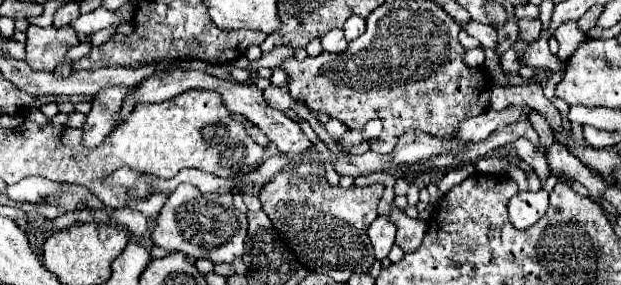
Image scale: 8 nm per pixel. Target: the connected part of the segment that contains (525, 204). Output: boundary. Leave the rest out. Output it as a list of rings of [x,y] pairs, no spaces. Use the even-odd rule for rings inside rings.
[[[518,192],[508,202],[510,222],[518,230],[526,230],[548,210],[548,192]]]

